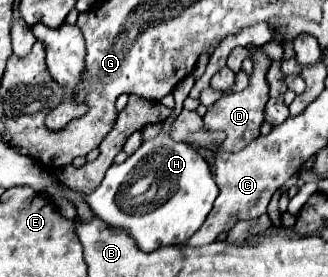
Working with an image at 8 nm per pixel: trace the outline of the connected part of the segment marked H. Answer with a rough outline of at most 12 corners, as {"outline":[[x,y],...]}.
{"outline":[[169,138],[155,140],[113,164],[95,216],[143,252],[185,244],[219,194],[195,148]]}

